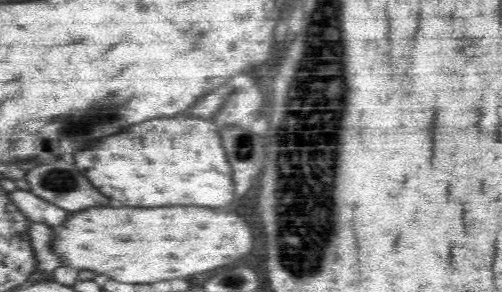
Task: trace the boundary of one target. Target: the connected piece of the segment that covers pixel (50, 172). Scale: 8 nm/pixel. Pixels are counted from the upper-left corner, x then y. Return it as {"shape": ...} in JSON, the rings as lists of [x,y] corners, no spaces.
{"shape":[[[62,160],[30,170],[26,180],[34,194],[66,210],[86,210],[110,202],[110,198],[104,196],[74,164]]]}

